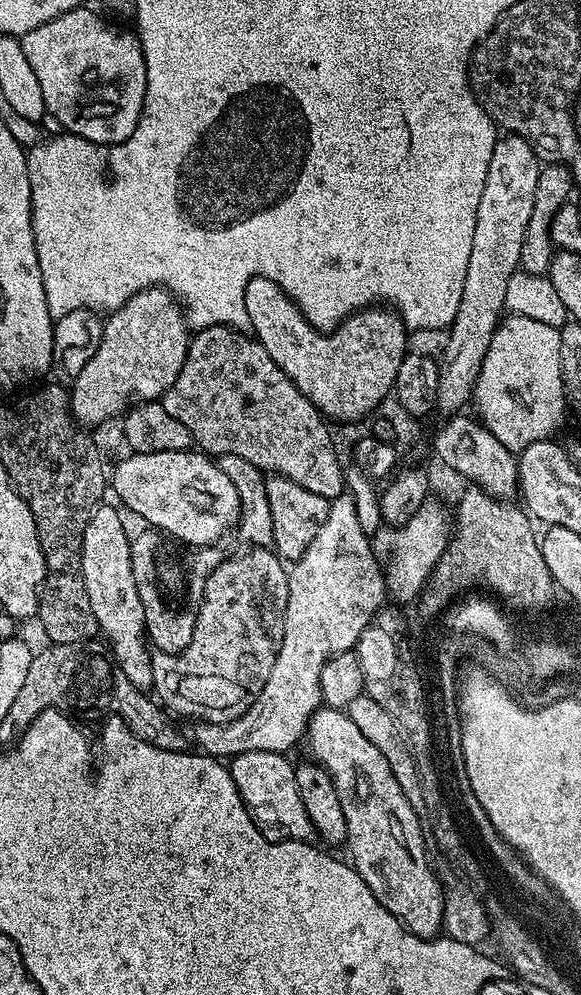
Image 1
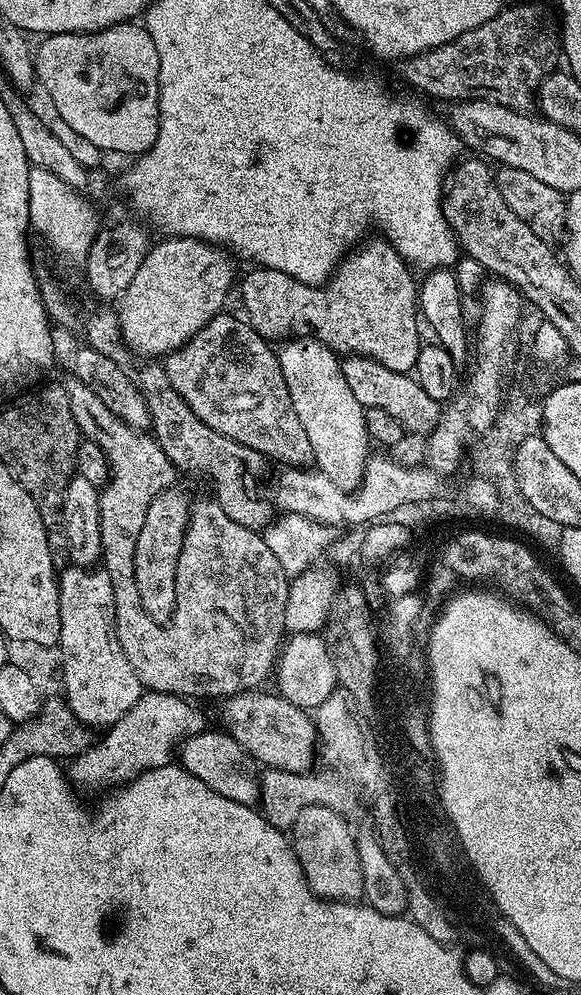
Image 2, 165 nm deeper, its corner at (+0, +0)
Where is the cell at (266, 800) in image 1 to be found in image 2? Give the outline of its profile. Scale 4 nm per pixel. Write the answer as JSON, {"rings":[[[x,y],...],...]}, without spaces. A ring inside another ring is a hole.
{"rings":[[[205,730],[185,740],[178,748],[178,763],[181,768],[194,774],[194,778],[206,782],[210,790],[222,794],[222,798],[230,798],[230,802],[255,805],[259,801],[261,773],[256,761],[223,730]]]}

